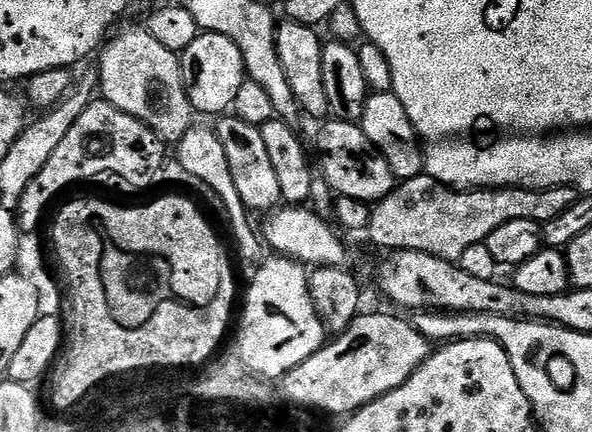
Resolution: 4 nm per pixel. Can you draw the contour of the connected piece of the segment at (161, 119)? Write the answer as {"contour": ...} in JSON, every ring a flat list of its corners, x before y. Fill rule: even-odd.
{"contour":[[145,27,121,29,102,46,98,54,98,92,102,100,145,123,163,142,179,142,193,127,193,110,185,87,180,54,157,43]]}

